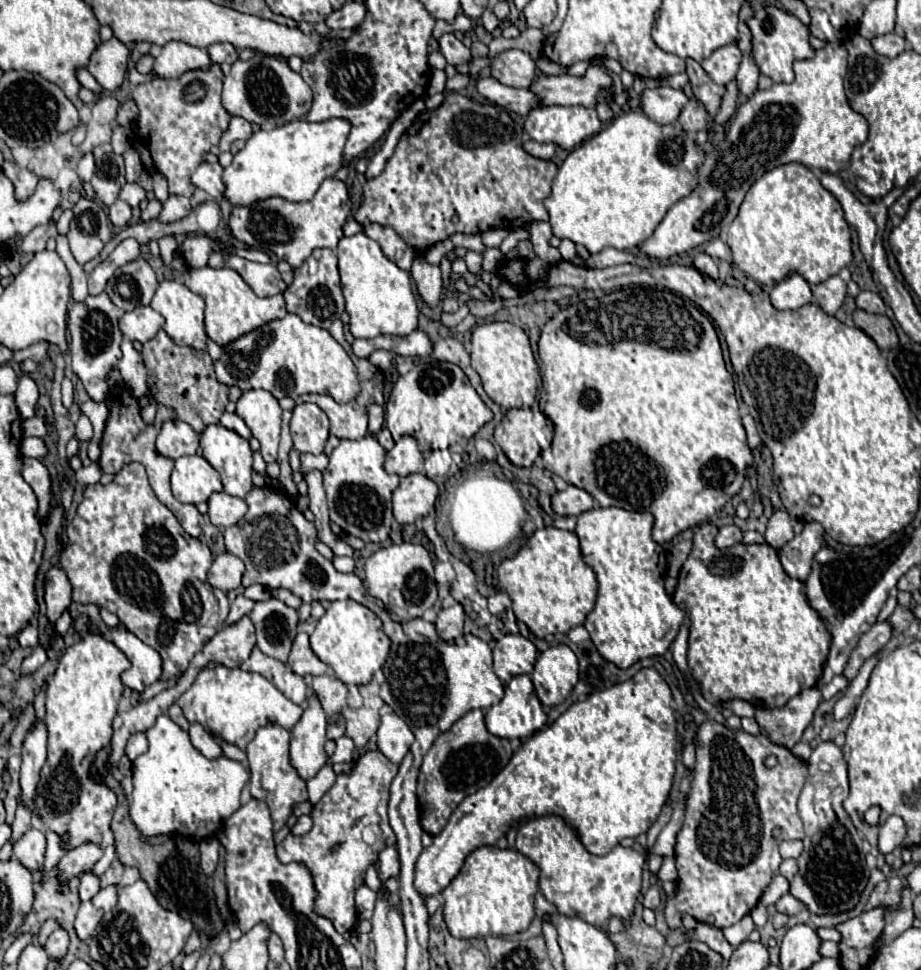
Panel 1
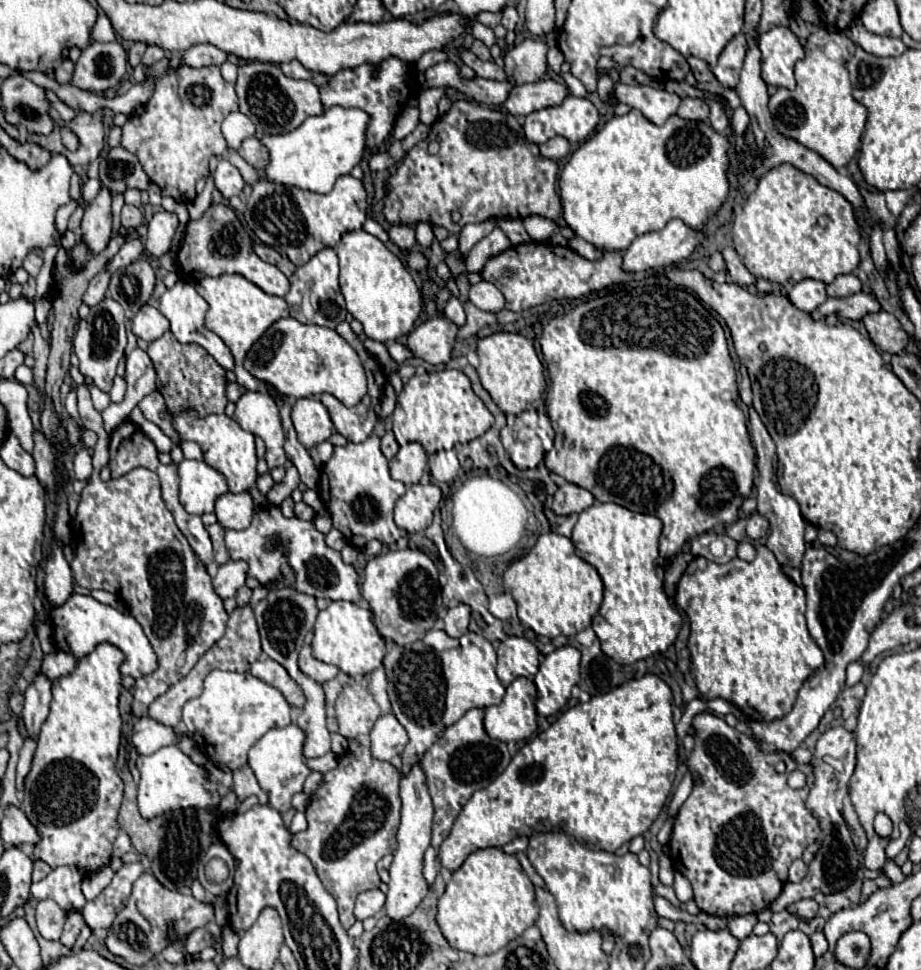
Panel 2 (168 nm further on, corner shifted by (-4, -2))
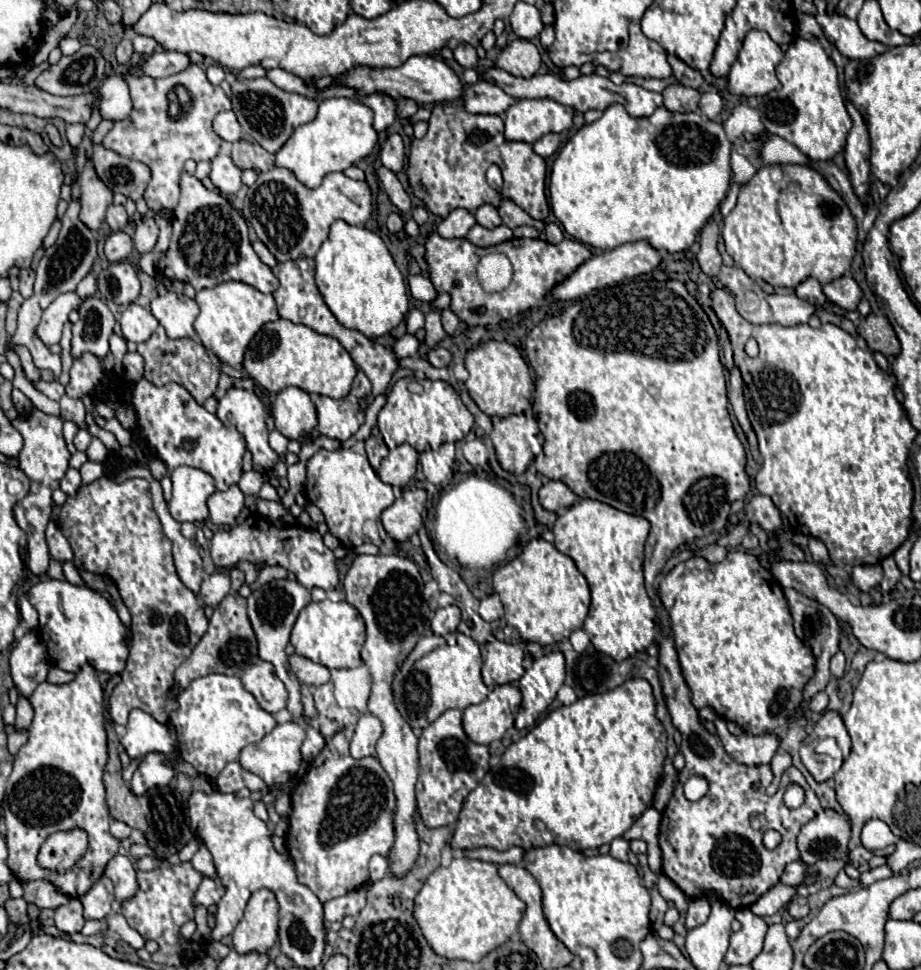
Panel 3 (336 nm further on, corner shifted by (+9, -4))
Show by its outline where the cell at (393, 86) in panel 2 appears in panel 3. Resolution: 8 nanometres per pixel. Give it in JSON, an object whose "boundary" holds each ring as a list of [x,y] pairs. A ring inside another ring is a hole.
{"boundary":[[[371,94],[364,97],[362,103],[374,111],[374,129],[376,131],[386,131],[397,118],[396,102],[389,95]]]}

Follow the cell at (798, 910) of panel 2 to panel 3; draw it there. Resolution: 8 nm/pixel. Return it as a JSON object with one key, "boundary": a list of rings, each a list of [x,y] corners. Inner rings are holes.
{"boundary":[[[794,897],[794,899],[790,901],[790,905],[788,905],[788,913],[790,913],[794,919],[802,919],[802,917],[806,917],[806,915],[810,913],[810,909],[808,909],[808,901],[806,901],[804,897]]]}

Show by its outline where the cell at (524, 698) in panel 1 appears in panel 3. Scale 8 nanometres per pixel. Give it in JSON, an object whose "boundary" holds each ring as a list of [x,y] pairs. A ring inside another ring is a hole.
{"boundary":[[[496,685],[486,701],[464,709],[462,725],[466,735],[480,745],[500,741],[502,735],[514,725],[520,701],[522,693],[516,685]]]}

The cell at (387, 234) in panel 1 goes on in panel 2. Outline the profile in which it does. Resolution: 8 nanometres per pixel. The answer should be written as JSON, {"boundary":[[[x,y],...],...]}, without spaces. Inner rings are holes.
{"boundary":[[[393,225],[389,229],[389,237],[401,251],[415,247],[415,229],[411,225]]]}

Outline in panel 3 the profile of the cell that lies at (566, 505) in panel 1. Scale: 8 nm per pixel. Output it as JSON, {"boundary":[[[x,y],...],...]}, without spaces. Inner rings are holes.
{"boundary":[[[548,481],[540,489],[540,505],[546,511],[552,513],[562,513],[568,507],[572,507],[578,501],[578,497],[562,483],[562,481]]]}

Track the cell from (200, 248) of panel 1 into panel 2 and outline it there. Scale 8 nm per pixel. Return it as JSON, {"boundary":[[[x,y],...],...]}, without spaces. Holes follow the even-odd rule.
{"boundary":[[[211,203],[201,219],[195,219],[195,221],[191,219],[187,223],[185,239],[177,253],[177,273],[183,281],[189,281],[189,283],[195,283],[205,277],[219,277],[223,273],[225,275],[237,273],[249,279],[251,283],[255,283],[257,287],[261,287],[269,295],[285,297],[285,293],[289,291],[287,277],[275,265],[265,263],[255,255],[253,239],[249,237],[243,221],[225,203],[219,203],[219,205]]]}

